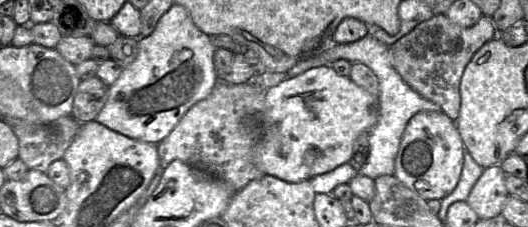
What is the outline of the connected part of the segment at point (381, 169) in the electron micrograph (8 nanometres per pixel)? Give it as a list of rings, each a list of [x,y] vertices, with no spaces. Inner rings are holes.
[[[368,34],[363,38],[346,44],[334,43],[317,55],[324,65],[333,61],[345,59],[353,63],[362,63],[368,66],[378,78],[379,82],[379,115],[376,124],[368,131],[370,151],[366,162],[359,169],[359,173],[371,179],[382,175],[393,175],[395,159],[399,144],[408,121],[421,111],[438,111],[439,106],[425,99],[407,83],[393,67],[389,47]]]

